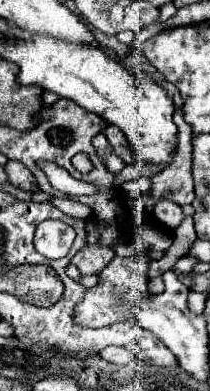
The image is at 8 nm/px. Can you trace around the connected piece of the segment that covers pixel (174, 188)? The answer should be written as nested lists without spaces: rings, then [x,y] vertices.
[[[181,110],[175,112],[175,124],[179,128],[179,148],[175,160],[163,172],[151,178],[149,192],[139,196],[145,212],[153,212],[159,200],[171,200],[179,206],[193,202],[193,176],[191,176],[191,126],[183,120]]]

